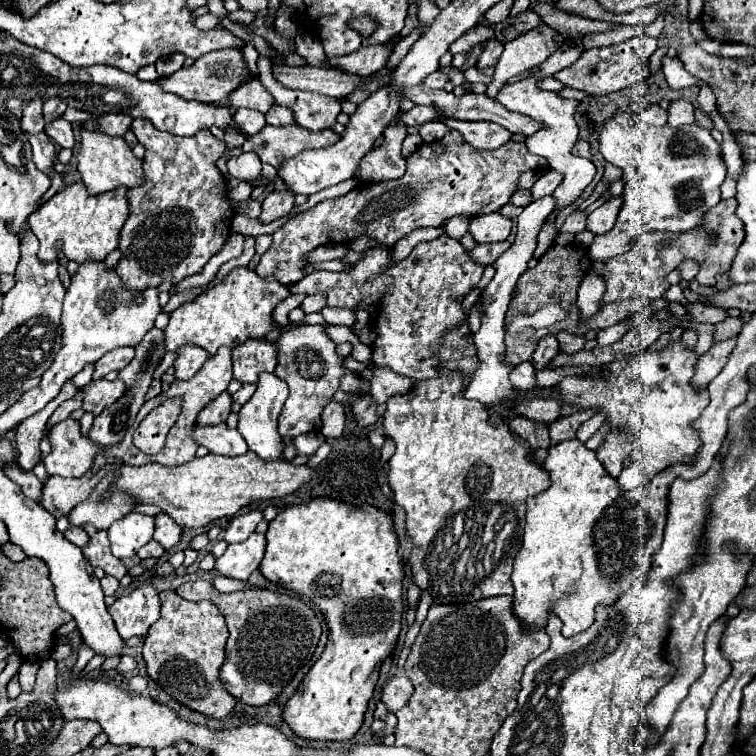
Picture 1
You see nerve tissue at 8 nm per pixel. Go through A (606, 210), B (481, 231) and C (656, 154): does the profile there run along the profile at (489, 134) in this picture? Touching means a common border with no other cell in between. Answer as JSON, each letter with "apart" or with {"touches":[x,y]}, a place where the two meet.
{"A":"apart","B":"apart","C":"apart"}

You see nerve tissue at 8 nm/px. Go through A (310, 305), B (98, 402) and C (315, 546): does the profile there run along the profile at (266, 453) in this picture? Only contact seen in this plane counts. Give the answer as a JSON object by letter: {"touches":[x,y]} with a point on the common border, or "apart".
{"A":"apart","B":"apart","C":"apart"}

